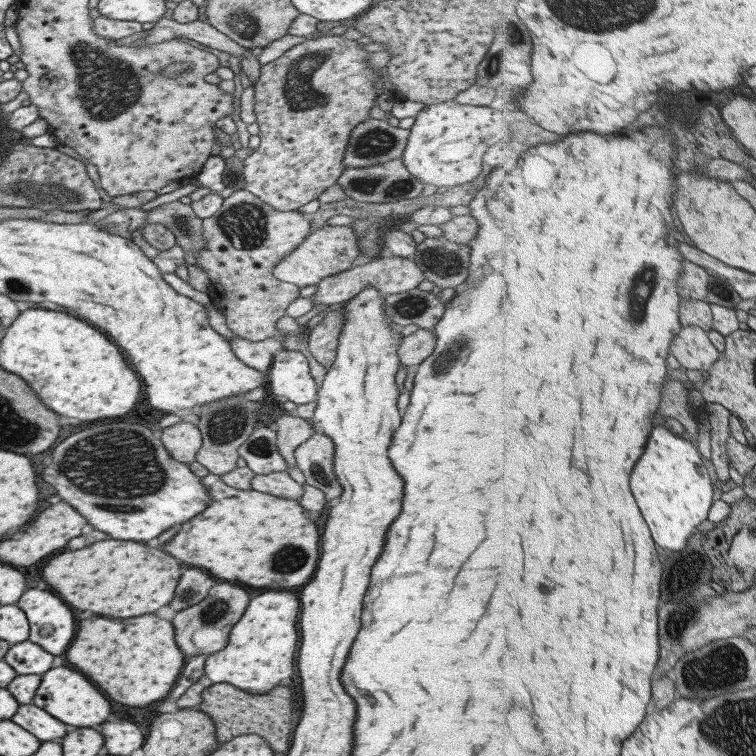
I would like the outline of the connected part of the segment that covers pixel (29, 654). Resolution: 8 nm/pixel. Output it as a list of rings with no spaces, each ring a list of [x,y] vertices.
[[[25,640],[11,645],[3,659],[8,665],[12,666],[18,675],[43,675],[44,672],[48,672],[52,668],[54,656],[48,654],[48,651],[40,645]]]

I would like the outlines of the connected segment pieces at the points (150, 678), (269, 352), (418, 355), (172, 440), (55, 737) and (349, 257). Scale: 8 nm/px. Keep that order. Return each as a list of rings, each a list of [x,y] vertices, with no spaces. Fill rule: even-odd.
[[[156,614],[128,620],[100,616],[82,620],[66,658],[112,700],[128,706],[146,706],[164,698],[184,666],[184,654],[174,642],[174,626]]]
[[[276,335],[261,341],[251,341],[246,338],[230,338],[235,355],[250,368],[265,372],[268,370],[274,355],[283,348],[284,336]]]
[[[418,329],[416,332],[401,338],[397,353],[401,364],[408,367],[419,365],[432,355],[437,338],[430,329]]]
[[[176,424],[162,431],[162,442],[170,456],[181,463],[195,461],[198,450],[202,447],[201,430],[193,424]]]
[[[32,703],[19,705],[11,721],[31,732],[41,742],[60,742],[61,738],[64,738],[71,729],[68,724],[64,724]]]
[[[327,224],[310,233],[302,244],[299,244],[274,267],[273,273],[283,283],[292,283],[301,289],[304,286],[318,284],[324,277],[352,268],[352,262],[359,254],[361,254],[359,236],[352,226]]]

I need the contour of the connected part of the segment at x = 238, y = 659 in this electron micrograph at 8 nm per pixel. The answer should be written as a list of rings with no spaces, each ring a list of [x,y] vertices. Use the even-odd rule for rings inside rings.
[[[264,592],[250,600],[244,616],[234,624],[230,640],[222,652],[206,658],[204,674],[212,682],[228,682],[244,692],[266,694],[280,680],[294,674],[298,652],[298,612],[300,602],[290,592]]]

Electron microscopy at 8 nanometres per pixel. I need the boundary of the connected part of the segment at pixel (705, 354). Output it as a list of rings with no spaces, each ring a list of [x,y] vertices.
[[[683,325],[683,331],[673,342],[672,353],[686,368],[710,371],[724,352],[714,346],[704,328]]]

